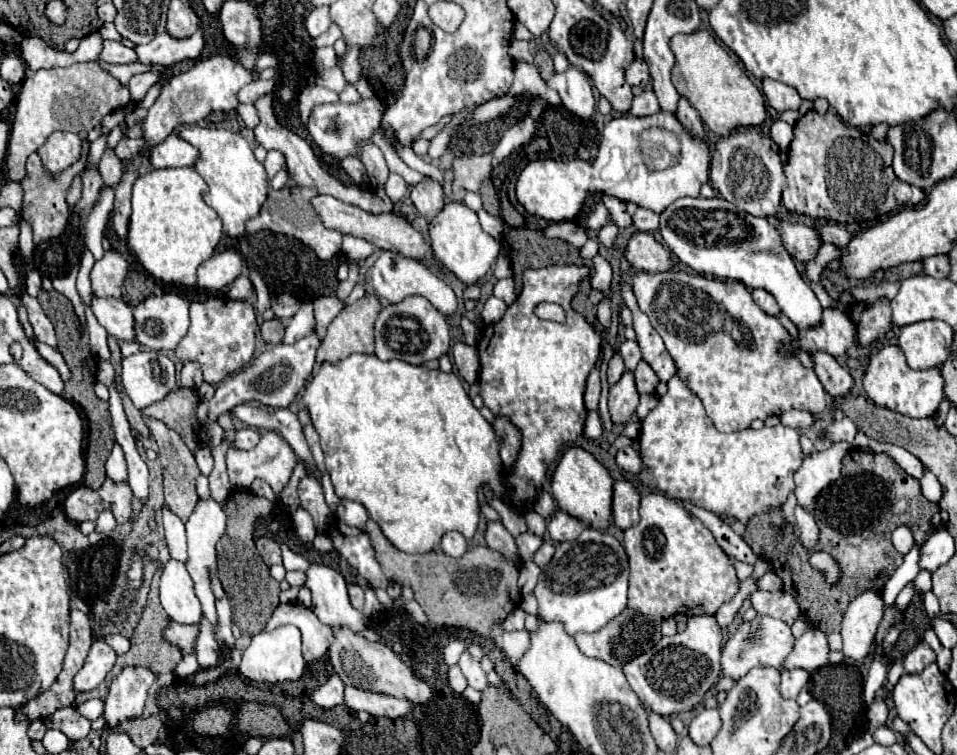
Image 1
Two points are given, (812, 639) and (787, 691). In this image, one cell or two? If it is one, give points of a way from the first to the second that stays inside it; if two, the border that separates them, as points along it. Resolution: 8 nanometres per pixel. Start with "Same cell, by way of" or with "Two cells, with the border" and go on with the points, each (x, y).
Two cells, with the border (781, 671), (783, 671), (784, 669), (804, 668), (805, 670), (813, 672)

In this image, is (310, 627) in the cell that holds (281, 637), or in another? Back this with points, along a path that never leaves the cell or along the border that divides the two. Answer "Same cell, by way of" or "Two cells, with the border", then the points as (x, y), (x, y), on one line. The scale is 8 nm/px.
Two cells, with the border (266, 629), (274, 630), (275, 628), (280, 628), (284, 625), (297, 626), (297, 628), (299, 628), (302, 634), (302, 651), (307, 664)

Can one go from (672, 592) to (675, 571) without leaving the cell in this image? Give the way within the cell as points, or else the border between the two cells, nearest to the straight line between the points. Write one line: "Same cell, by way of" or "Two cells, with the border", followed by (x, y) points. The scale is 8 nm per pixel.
Same cell, by way of (671, 582)

